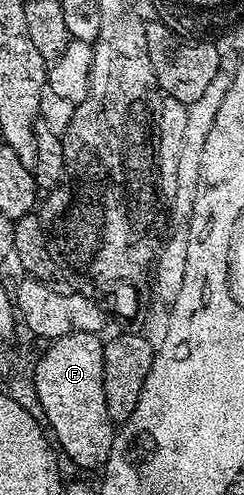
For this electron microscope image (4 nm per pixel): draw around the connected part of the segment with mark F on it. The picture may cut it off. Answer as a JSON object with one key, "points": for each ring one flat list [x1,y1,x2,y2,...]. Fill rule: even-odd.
{"points":[[69,334,63,338,52,340,47,350,39,357,39,362,33,368,37,399,41,399,43,417,46,424,51,424,50,432,55,432,54,440,59,440,58,448,63,448,62,456,80,465,83,469,95,469,106,465,109,451,113,447,113,439,117,432,116,422,109,415,109,407,105,407,105,383,103,382,103,346,104,342,96,334]]}

